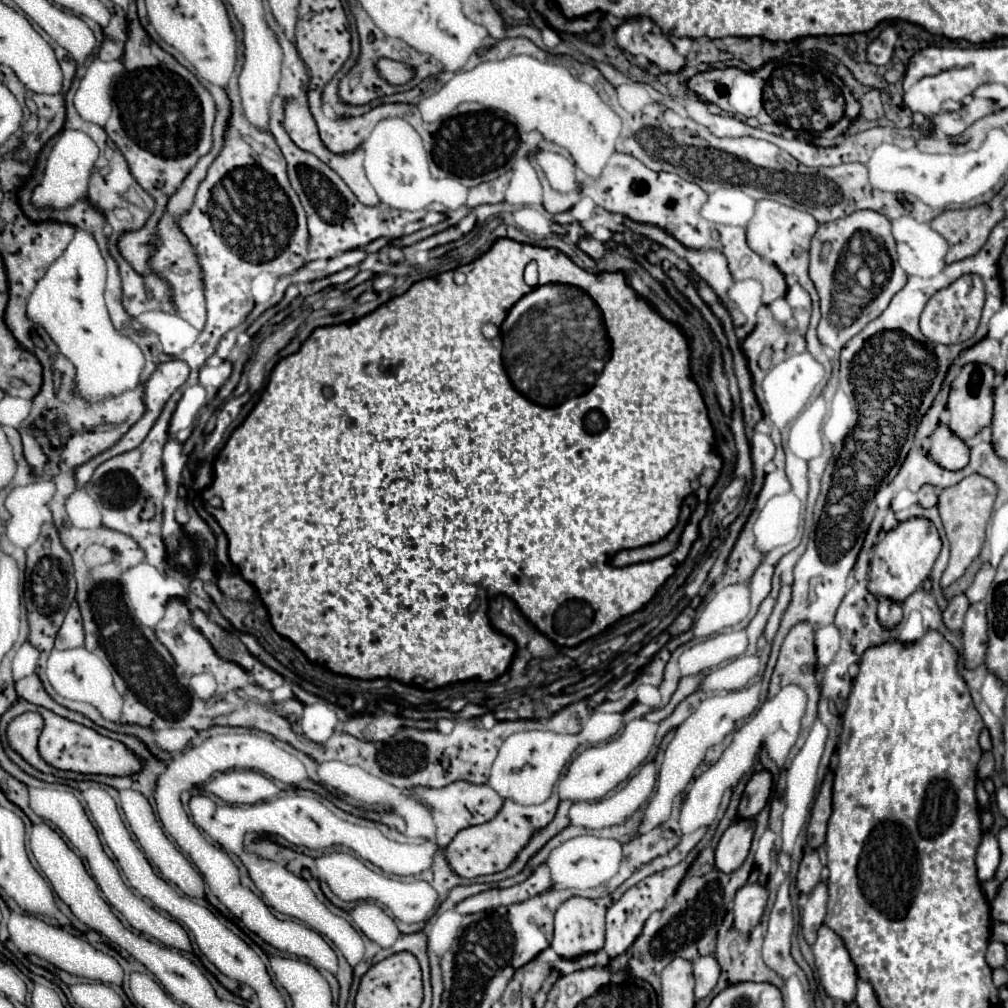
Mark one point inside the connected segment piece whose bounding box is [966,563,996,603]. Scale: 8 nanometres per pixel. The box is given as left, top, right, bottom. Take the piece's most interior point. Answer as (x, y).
(977, 591)

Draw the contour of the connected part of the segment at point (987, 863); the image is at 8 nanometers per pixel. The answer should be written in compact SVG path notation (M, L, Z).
M984 833L978 853L976 853L976 867L978 867L978 879L988 881L994 877L1000 863L1000 845L994 833Z

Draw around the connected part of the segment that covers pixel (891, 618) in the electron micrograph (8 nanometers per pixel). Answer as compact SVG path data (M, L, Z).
M882 597L878 601L878 619L884 627L894 627L902 621L902 605L888 599L888 597Z

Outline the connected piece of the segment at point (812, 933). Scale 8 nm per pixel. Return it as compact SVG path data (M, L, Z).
M820 881L812 889L812 893L808 897L808 903L802 911L802 935L810 945L816 941L816 931L824 921L826 903L828 903L828 887L826 887L824 881Z

